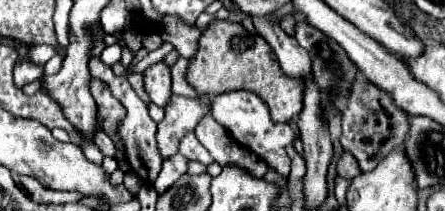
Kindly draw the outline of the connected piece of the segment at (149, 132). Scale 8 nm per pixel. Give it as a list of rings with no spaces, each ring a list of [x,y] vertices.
[[[164,42],[158,49],[151,51],[143,61],[140,61],[139,65],[131,65],[126,70],[125,76],[115,76],[115,74],[111,72],[111,68],[109,68],[109,66],[105,66],[105,64],[101,62],[101,58],[99,58],[99,56],[91,58],[91,62],[89,62],[91,76],[93,76],[93,78],[99,78],[99,80],[103,80],[103,82],[107,82],[107,84],[109,84],[109,88],[111,88],[111,92],[115,94],[115,98],[117,98],[117,100],[127,108],[127,116],[125,116],[125,120],[119,124],[119,128],[121,128],[121,130],[119,130],[119,134],[121,134],[123,146],[125,146],[125,150],[127,150],[127,158],[129,158],[129,164],[131,164],[131,168],[133,168],[133,172],[135,172],[141,180],[145,180],[145,182],[153,182],[153,180],[157,178],[163,158],[161,158],[161,154],[159,154],[157,140],[155,140],[157,124],[155,124],[155,122],[153,122],[153,118],[149,116],[149,106],[147,106],[147,104],[145,104],[137,94],[135,94],[135,90],[129,86],[128,76],[134,72],[143,73],[150,65],[162,61],[163,58],[173,49],[174,47],[170,43]]]

